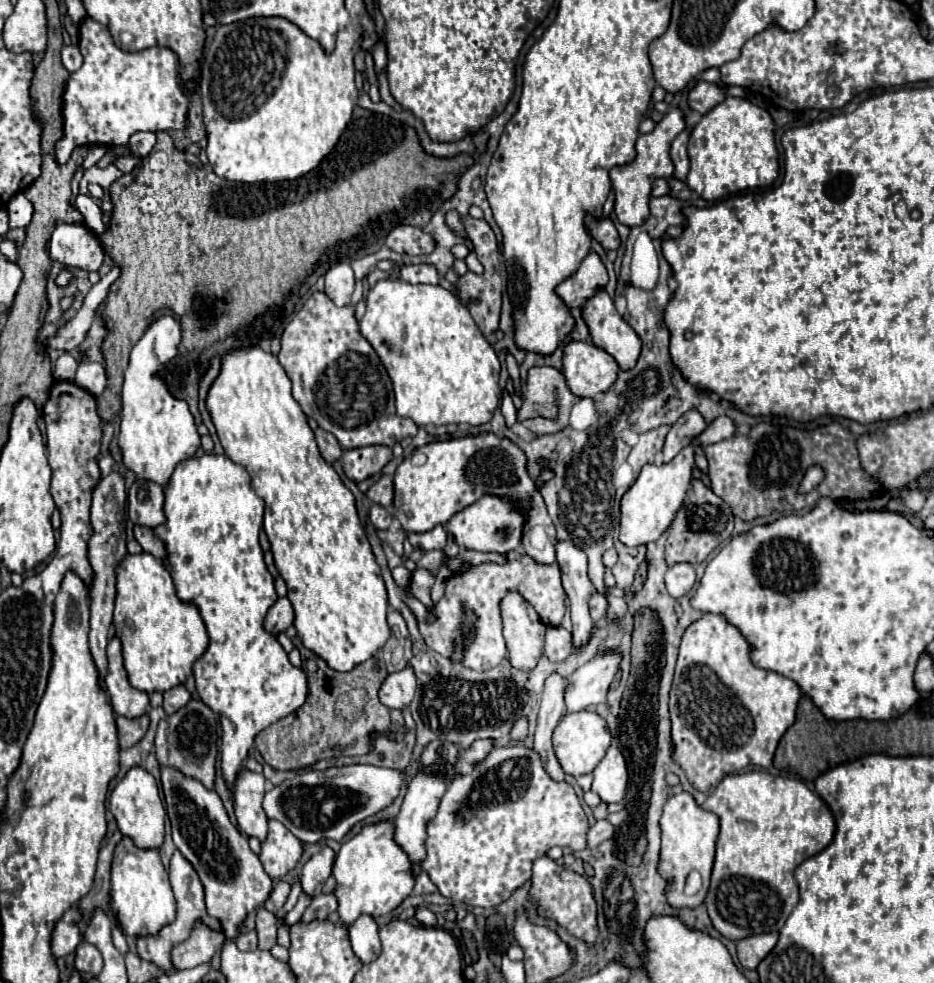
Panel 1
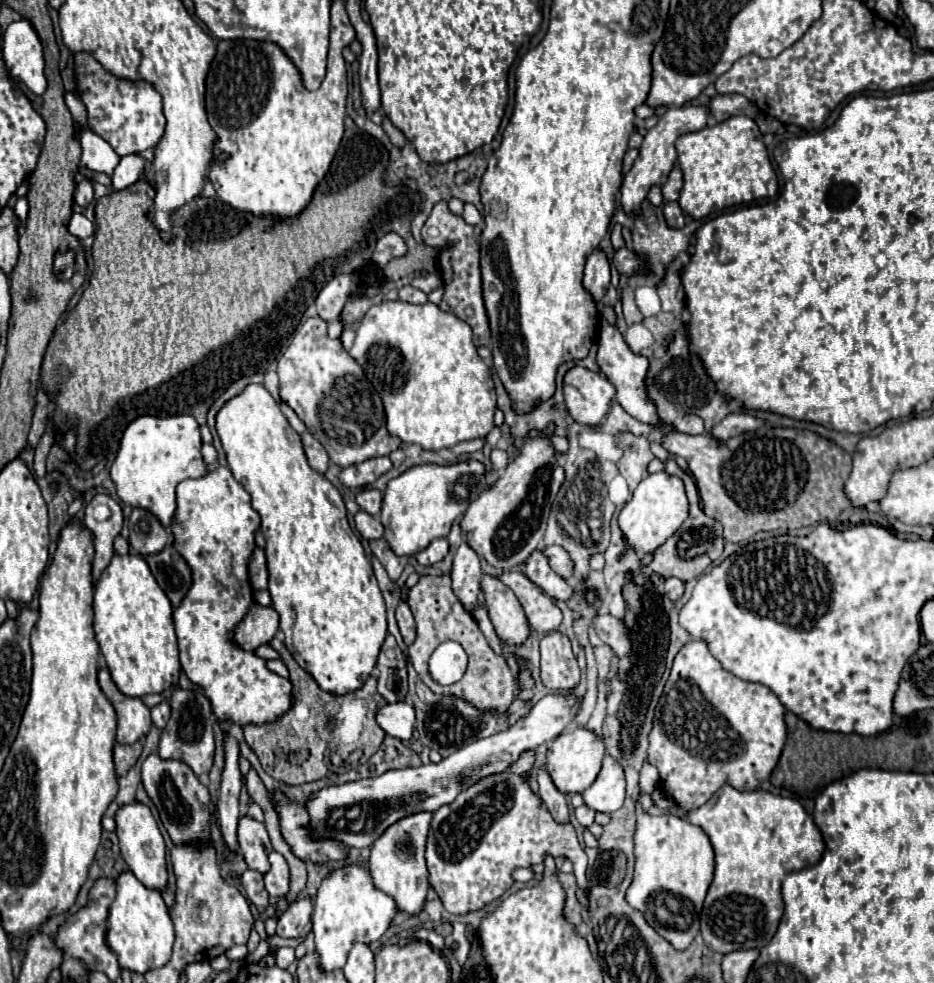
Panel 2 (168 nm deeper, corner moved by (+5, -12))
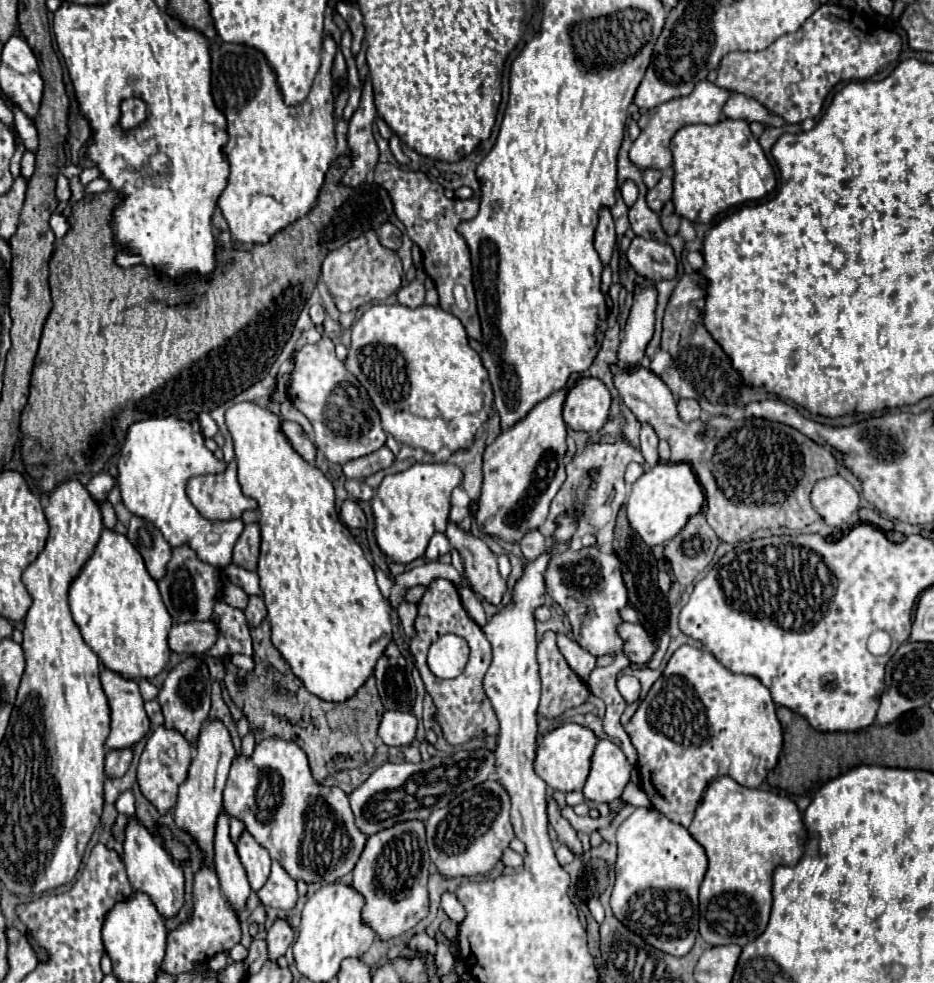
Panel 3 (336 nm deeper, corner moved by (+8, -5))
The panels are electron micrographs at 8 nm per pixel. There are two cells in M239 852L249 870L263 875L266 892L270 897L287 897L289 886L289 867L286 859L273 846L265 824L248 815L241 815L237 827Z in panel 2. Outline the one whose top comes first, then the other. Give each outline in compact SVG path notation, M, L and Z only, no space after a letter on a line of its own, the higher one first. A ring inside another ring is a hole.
M241 815L237 827L237 839L239 852L248 864L248 869L261 875L266 874L271 867L269 854L272 853L273 846L265 824L248 815Z
M276 851L269 854L269 861L271 867L266 874L263 874L265 890L270 897L281 899L287 897L290 890L288 863L284 856Z

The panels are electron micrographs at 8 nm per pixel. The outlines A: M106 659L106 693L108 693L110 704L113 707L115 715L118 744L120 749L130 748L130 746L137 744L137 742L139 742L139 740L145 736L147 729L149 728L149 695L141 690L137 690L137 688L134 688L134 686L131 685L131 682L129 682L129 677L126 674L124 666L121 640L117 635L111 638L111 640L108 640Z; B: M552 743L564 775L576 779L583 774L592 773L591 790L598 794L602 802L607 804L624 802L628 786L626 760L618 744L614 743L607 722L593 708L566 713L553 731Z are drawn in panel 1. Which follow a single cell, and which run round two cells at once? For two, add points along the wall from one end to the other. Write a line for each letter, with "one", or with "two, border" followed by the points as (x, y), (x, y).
A: two, border (147, 713), (142, 713), (136, 717), (127, 717), (119, 714), (115, 716)
B: two, border (613, 742), (592, 769), (592, 772)

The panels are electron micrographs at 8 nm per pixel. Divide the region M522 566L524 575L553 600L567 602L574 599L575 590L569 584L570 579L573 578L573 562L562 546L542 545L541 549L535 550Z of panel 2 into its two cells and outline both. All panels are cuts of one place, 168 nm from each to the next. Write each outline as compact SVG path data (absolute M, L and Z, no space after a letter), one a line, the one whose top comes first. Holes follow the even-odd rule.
M542 545L541 552L548 559L550 567L566 579L573 578L573 562L568 552L558 545Z
M541 549L535 550L522 566L524 575L553 600L567 602L574 599L575 590L569 584L570 579L560 577L560 574L550 567Z

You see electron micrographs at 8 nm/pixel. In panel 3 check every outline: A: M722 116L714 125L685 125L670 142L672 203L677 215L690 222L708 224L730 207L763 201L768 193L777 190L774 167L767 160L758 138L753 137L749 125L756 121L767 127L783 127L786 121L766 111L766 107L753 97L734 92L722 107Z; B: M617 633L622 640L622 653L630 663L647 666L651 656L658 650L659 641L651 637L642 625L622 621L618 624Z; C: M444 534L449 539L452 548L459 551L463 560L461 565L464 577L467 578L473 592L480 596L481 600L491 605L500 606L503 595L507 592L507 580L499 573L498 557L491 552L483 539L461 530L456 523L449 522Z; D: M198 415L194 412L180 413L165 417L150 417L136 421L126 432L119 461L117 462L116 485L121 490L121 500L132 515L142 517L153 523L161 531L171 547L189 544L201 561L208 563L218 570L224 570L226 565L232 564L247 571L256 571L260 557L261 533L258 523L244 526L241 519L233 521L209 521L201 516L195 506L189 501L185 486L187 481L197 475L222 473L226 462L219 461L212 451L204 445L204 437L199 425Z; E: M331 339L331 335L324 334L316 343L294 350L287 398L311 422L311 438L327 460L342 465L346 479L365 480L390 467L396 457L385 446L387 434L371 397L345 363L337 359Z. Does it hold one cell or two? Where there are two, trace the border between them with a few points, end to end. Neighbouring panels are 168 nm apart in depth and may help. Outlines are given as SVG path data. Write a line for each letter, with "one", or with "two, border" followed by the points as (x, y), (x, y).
A: two, border (723, 117), (743, 118), (749, 124)
B: one
C: one
D: two, border (244, 526), (234, 543), (231, 563)
E: two, border (384, 446), (368, 454), (353, 458), (342, 466)

